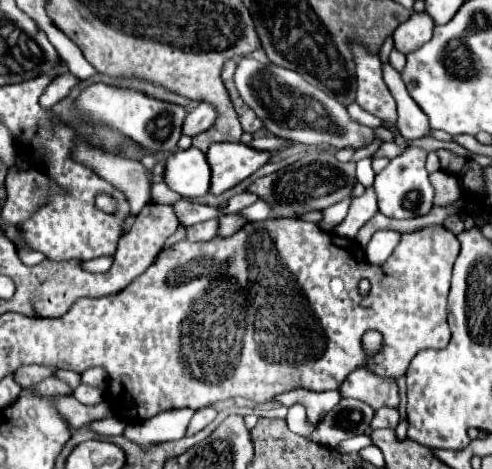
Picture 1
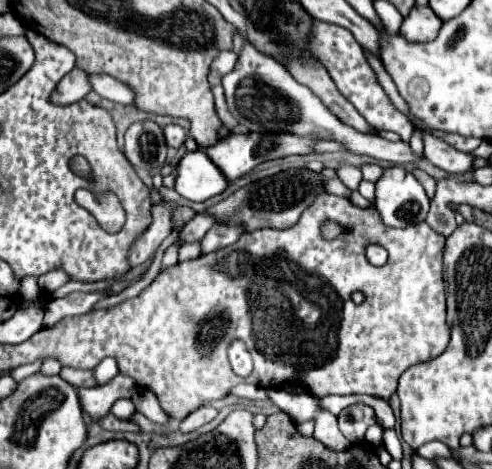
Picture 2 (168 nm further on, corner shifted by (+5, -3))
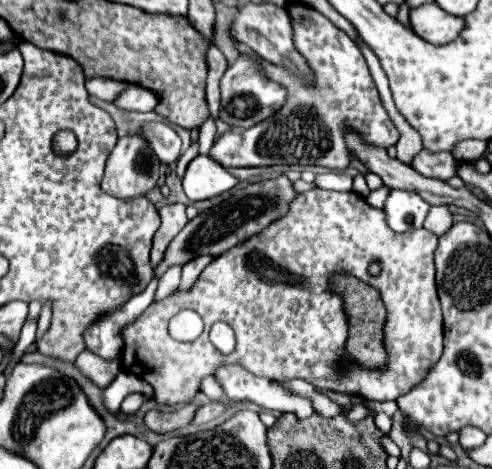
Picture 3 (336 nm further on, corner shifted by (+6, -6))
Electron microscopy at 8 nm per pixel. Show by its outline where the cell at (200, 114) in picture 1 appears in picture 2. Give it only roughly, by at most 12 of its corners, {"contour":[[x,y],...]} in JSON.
{"contour":[[167,125],[163,129],[165,143],[179,149],[185,141],[181,125]]}

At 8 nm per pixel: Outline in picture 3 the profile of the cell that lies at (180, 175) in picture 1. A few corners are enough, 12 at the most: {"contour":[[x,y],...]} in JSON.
{"contour":[[210,156],[188,164],[182,184],[192,202],[228,192],[238,180]]}

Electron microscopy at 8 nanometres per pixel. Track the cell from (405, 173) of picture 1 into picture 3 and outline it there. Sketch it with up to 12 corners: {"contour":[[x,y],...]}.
{"contour":[[392,188],[384,204],[394,232],[422,228],[430,204]]}

